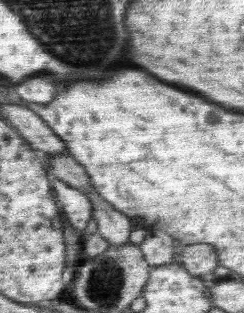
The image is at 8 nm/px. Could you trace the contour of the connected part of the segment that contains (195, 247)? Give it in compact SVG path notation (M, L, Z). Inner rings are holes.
M207 243L187 245L181 251L179 264L195 277L211 274L218 266L217 254Z

